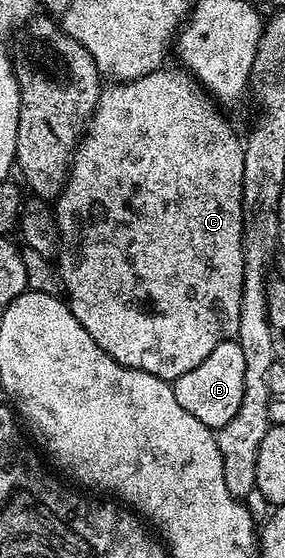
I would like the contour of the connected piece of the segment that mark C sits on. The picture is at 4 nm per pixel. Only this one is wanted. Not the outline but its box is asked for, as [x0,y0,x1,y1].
[54,67,244,383]

